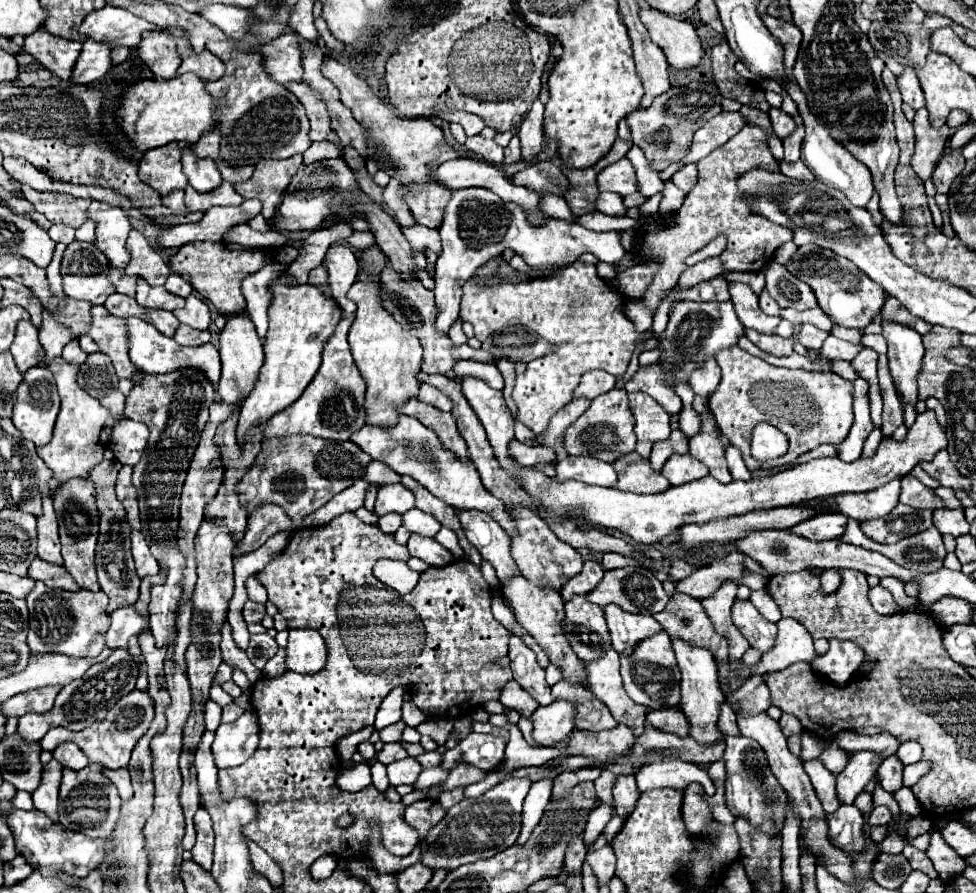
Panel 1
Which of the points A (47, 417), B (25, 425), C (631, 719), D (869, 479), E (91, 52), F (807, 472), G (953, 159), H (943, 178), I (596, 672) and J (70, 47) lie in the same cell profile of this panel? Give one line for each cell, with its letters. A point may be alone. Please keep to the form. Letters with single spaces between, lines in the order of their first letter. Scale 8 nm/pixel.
A B
C I
D F
E
G H
J

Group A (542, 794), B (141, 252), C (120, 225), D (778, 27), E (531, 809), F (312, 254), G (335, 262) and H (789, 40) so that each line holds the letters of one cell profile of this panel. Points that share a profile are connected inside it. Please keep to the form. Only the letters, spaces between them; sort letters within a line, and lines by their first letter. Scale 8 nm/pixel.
A E
B
C
D H
F
G

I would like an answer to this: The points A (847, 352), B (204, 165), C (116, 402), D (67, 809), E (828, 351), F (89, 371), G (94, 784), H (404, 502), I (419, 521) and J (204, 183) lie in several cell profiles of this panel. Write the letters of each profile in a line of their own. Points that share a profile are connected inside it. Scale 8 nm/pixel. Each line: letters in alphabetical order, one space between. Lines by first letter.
A E
B J
C F
D G
H
I

